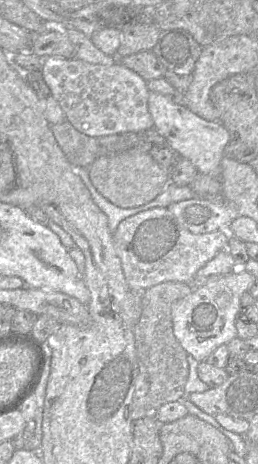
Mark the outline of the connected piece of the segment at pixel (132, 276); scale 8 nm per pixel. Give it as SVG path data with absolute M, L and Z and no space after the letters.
M155 207L121 221L113 233L116 253L121 260L126 282L131 289L141 291L163 283L181 282L192 284L198 271L220 251L228 248L230 234L227 230L216 230L209 233L195 234L183 227L167 207Z

